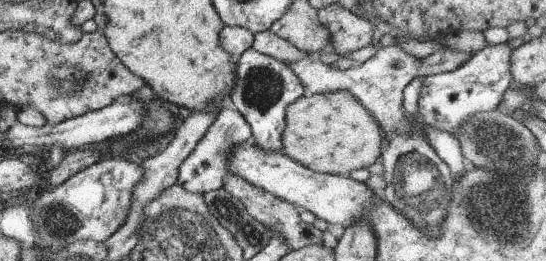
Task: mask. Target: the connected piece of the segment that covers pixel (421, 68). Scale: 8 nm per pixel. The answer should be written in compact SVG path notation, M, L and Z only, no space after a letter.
M393 44L389 47L381 47L373 57L367 59L361 65L354 64L345 71L337 67L325 65L317 59L316 55L308 55L305 58L284 63L287 68L299 79L302 87L305 87L312 95L325 94L326 92L347 91L372 117L374 117L383 130L386 141L384 151L381 151L379 162L383 165L383 180L385 180L385 199L398 213L404 216L415 228L418 228L426 236L434 238L440 234L440 222L448 212L453 177L450 177L449 169L445 163L437 157L435 151L428 145L425 138L412 133L412 128L406 123L404 110L402 109L402 91L413 77L425 78L440 72L451 72L460 67L467 60L464 52L445 48L435 51L425 59L415 59L405 53L399 46Z

